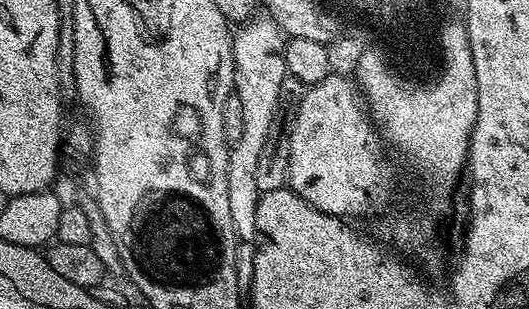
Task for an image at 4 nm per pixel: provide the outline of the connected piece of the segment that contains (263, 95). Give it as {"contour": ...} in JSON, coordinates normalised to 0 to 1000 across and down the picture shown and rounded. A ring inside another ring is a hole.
{"contour":[[[514,55],[480,58],[476,71],[456,104],[440,113],[440,288],[459,337],[459,443],[439,466],[433,479],[433,518],[429,521],[429,641],[437,673],[437,728],[444,728],[444,767],[448,770],[448,803],[444,806],[444,883],[448,887],[448,919],[457,948],[476,945],[478,887],[482,883],[482,819],[486,816],[486,731],[482,728],[482,676],[490,676],[490,650],[497,621],[490,612],[490,595],[482,573],[482,557],[490,537],[490,508],[497,482],[509,472],[516,424],[516,382],[531,346],[527,327],[527,275],[535,275],[541,249],[539,223],[539,146],[543,117],[531,87]]]}

